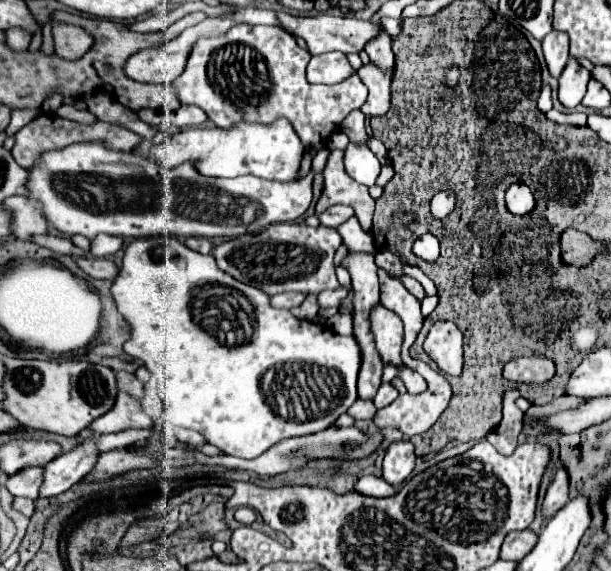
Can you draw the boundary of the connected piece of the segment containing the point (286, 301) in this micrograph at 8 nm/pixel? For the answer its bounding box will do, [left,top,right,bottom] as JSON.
[270,294,306,310]

